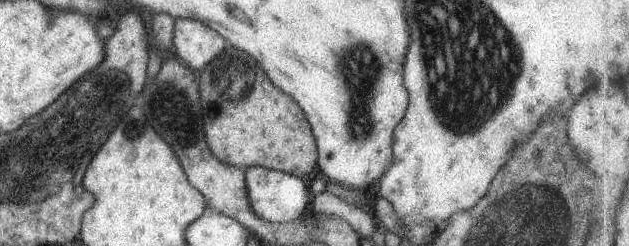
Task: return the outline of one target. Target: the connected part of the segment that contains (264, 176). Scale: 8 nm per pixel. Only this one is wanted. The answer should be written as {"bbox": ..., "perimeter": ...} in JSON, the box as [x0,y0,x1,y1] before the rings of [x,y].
{"bbox":[243,166,310,224],"perimeter":[[[250,166],[244,169],[243,178],[250,209],[267,222],[281,224],[300,218],[305,211],[306,203],[310,201],[310,191],[298,176]]]}

